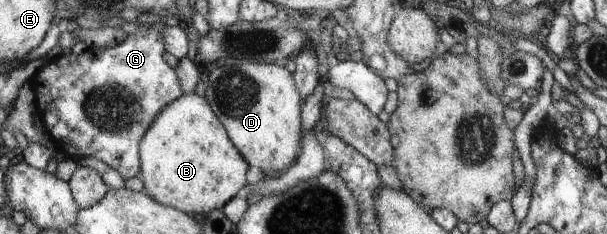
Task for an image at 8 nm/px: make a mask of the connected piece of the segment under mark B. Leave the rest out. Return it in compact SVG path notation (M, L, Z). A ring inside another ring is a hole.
M196 93L183 94L168 104L151 124L152 129L147 129L148 137L144 137L144 145L139 145L139 157L144 157L144 169L139 169L144 179L141 191L145 194L165 206L201 218L212 210L220 209L246 185L247 160L230 141L222 122L206 98Z

